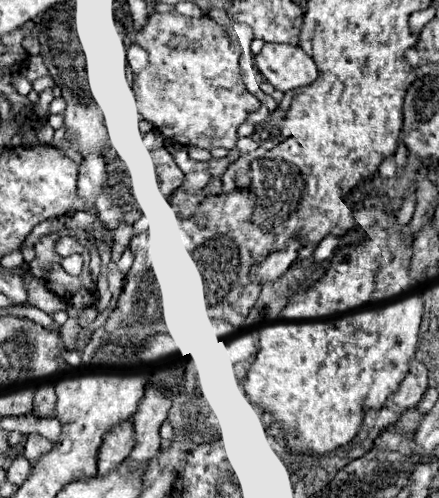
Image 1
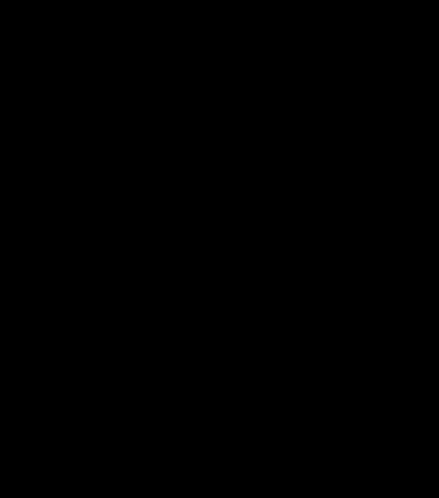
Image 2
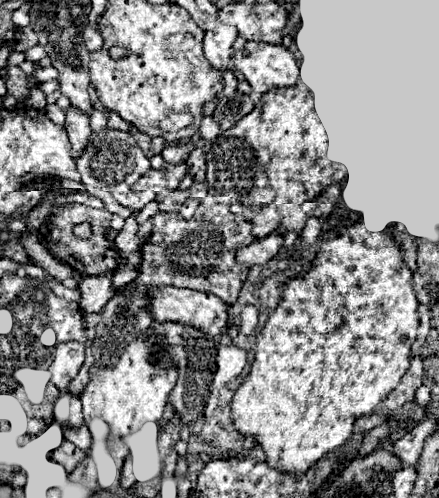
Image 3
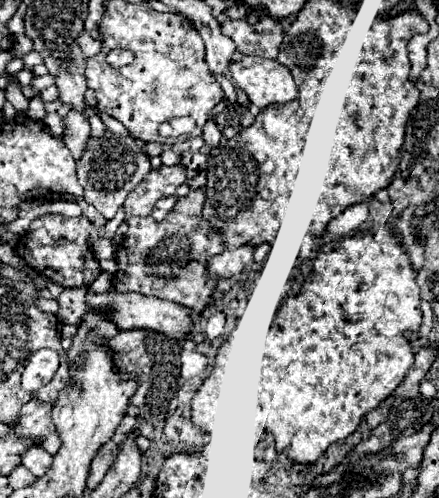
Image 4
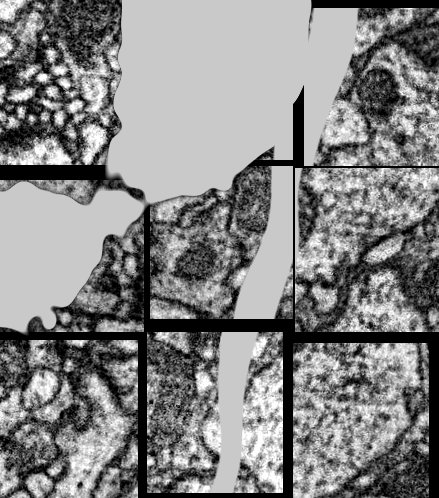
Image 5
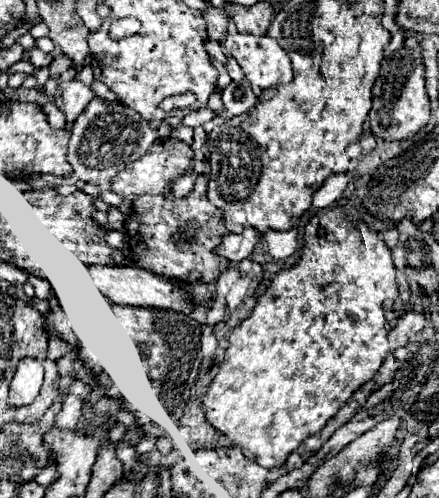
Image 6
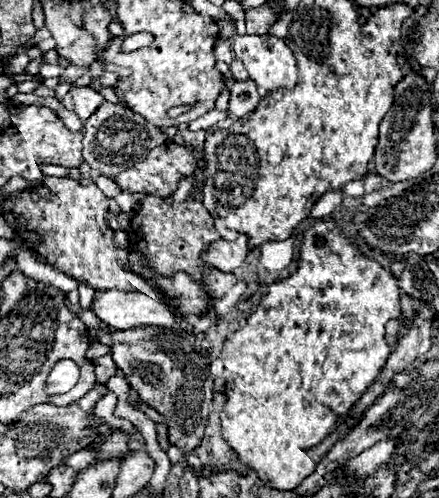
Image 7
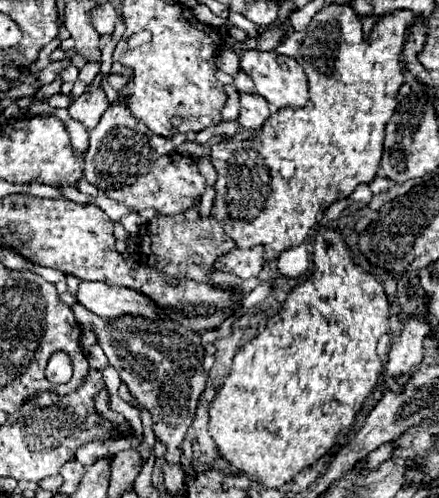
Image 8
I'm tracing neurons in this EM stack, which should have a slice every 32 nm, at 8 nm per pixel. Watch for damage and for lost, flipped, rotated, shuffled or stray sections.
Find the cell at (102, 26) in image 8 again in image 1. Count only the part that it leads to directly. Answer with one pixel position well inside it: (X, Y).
(138, 58)

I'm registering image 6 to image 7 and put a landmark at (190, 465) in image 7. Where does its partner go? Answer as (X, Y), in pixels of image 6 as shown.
(162, 455)

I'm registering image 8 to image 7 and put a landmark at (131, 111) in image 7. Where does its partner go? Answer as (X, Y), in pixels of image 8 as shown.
(134, 118)

